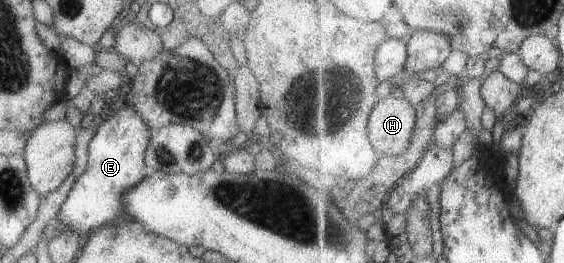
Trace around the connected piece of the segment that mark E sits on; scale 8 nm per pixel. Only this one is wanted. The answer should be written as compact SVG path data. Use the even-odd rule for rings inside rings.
M123 103L112 116L98 120L98 126L87 146L86 168L72 185L54 220L46 224L45 237L42 239L48 240L62 229L78 231L82 236L86 230L94 230L125 218L121 205L123 194L150 173L144 162L144 151L151 133L131 104Z

